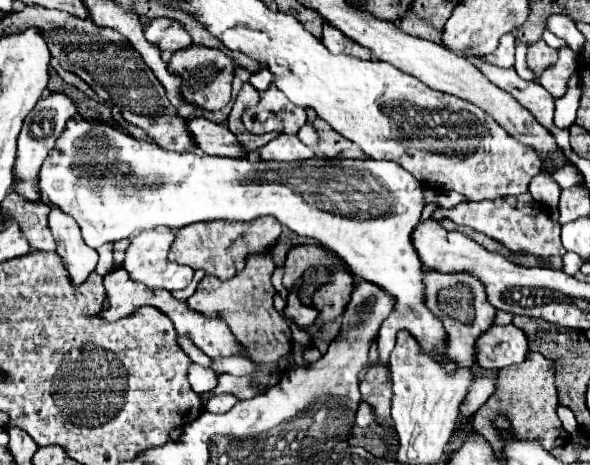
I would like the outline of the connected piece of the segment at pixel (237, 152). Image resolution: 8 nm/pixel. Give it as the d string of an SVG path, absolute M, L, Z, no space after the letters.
M194 118L188 122L190 124L190 132L194 132L194 138L198 140L198 148L206 154L218 154L218 156L238 156L238 158L244 158L248 154L244 154L240 146L240 142L236 140L234 134L230 134L230 130L226 128L226 124L216 124L212 120L206 120L206 118Z

